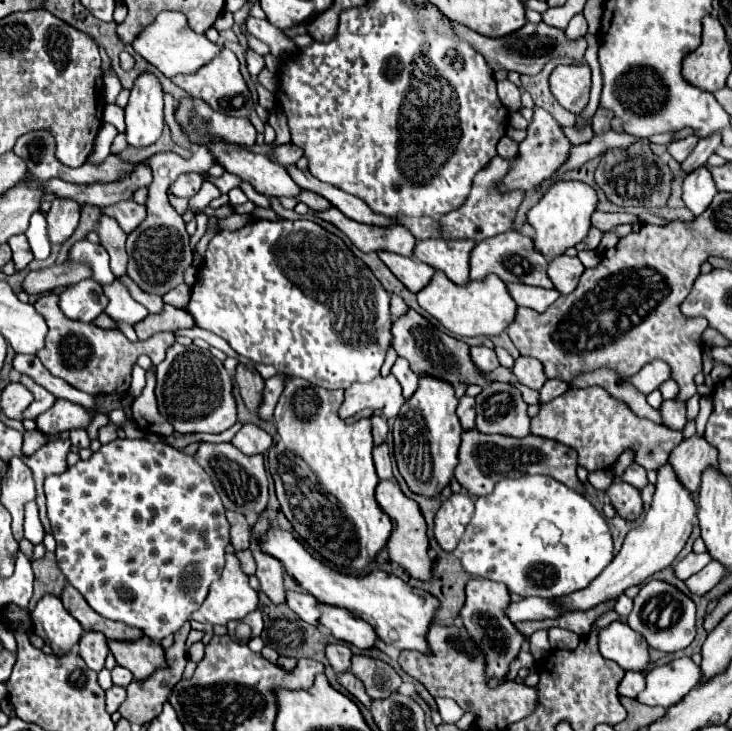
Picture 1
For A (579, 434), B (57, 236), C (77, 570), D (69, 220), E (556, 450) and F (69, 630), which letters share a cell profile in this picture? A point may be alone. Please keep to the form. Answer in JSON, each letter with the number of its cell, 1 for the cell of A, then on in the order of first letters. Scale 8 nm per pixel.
{"A":1,"B":2,"C":3,"D":2,"E":4,"F":5}

